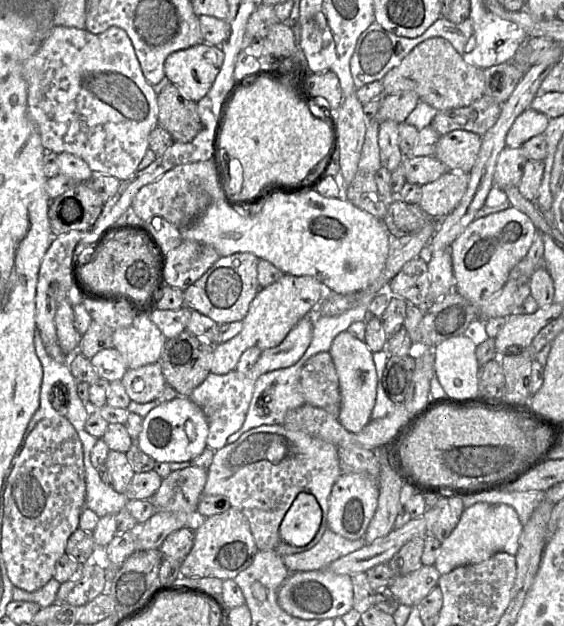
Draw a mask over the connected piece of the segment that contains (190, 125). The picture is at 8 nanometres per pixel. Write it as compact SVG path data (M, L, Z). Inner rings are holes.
M172 83L157 95L157 102L158 124L170 133L173 141L187 143L193 140L201 130L197 103Z

